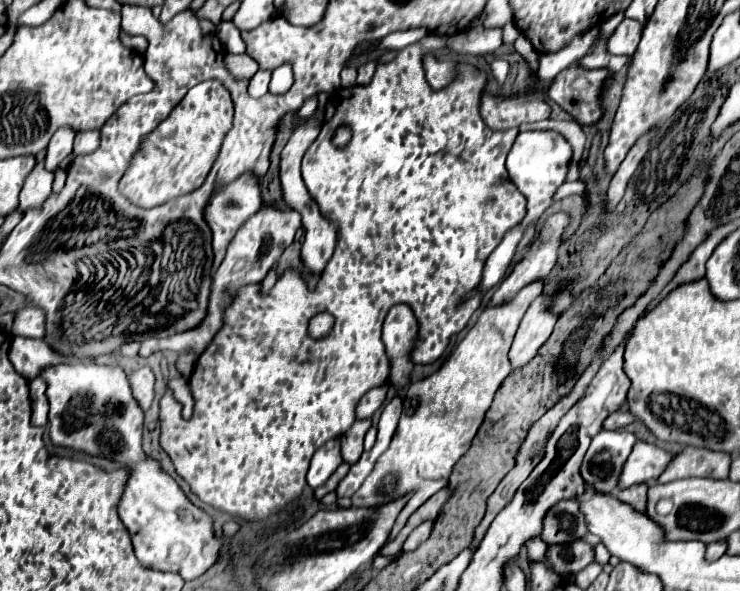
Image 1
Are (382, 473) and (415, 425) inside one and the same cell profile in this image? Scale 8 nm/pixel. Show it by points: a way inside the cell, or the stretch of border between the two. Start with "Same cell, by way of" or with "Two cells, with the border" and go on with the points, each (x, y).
Same cell, by way of (411, 457)

